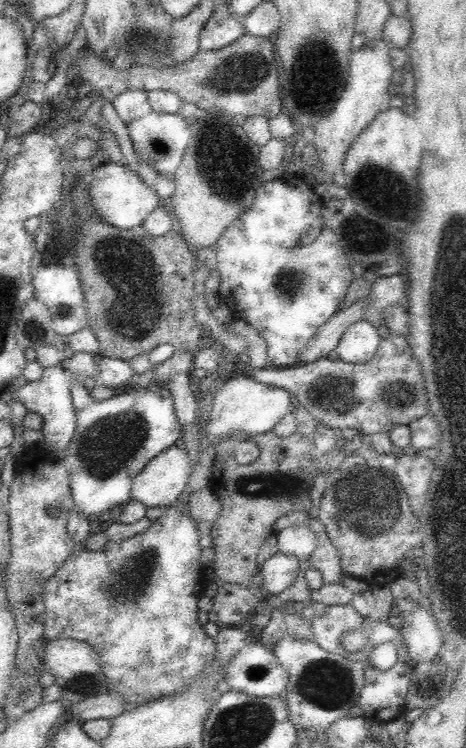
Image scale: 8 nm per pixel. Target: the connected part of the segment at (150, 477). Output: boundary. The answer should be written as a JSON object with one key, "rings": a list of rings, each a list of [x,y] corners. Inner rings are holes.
{"rings":[[[171,446],[156,456],[132,481],[131,498],[147,508],[170,508],[182,494],[192,472],[193,464],[186,450]]]}

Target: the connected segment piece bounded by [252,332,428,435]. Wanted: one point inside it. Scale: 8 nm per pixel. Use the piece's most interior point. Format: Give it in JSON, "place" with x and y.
{"place":[374,397]}

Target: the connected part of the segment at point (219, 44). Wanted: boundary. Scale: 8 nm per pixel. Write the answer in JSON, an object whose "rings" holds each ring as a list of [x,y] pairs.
{"rings":[[[227,8],[212,13],[200,33],[201,52],[220,50],[246,34],[243,19],[243,17],[230,14]]]}

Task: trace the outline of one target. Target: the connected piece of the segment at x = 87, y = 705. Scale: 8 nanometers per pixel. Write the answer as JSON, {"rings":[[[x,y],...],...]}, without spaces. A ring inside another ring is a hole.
{"rings":[[[117,692],[93,694],[76,704],[70,704],[70,712],[82,720],[94,720],[94,718],[113,719],[123,710],[129,708],[128,702]]]}

